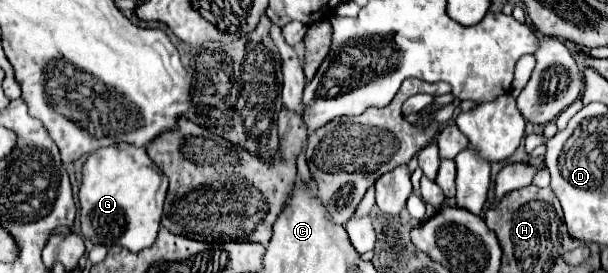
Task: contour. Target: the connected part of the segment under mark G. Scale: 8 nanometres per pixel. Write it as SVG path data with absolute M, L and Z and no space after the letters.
M121 142L95 150L81 172L81 234L93 244L107 248L119 244L131 252L145 250L157 238L167 184L167 176L147 158L145 148Z

